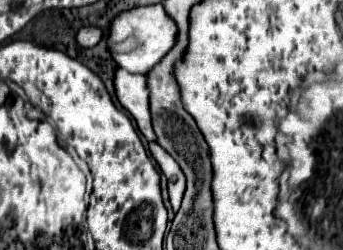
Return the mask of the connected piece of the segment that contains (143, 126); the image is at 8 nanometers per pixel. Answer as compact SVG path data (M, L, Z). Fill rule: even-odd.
M122 67L114 71L114 91L120 101L120 105L136 119L136 125L140 133L154 141L154 131L150 123L150 109L148 109L148 89L146 89L146 77L134 75Z

